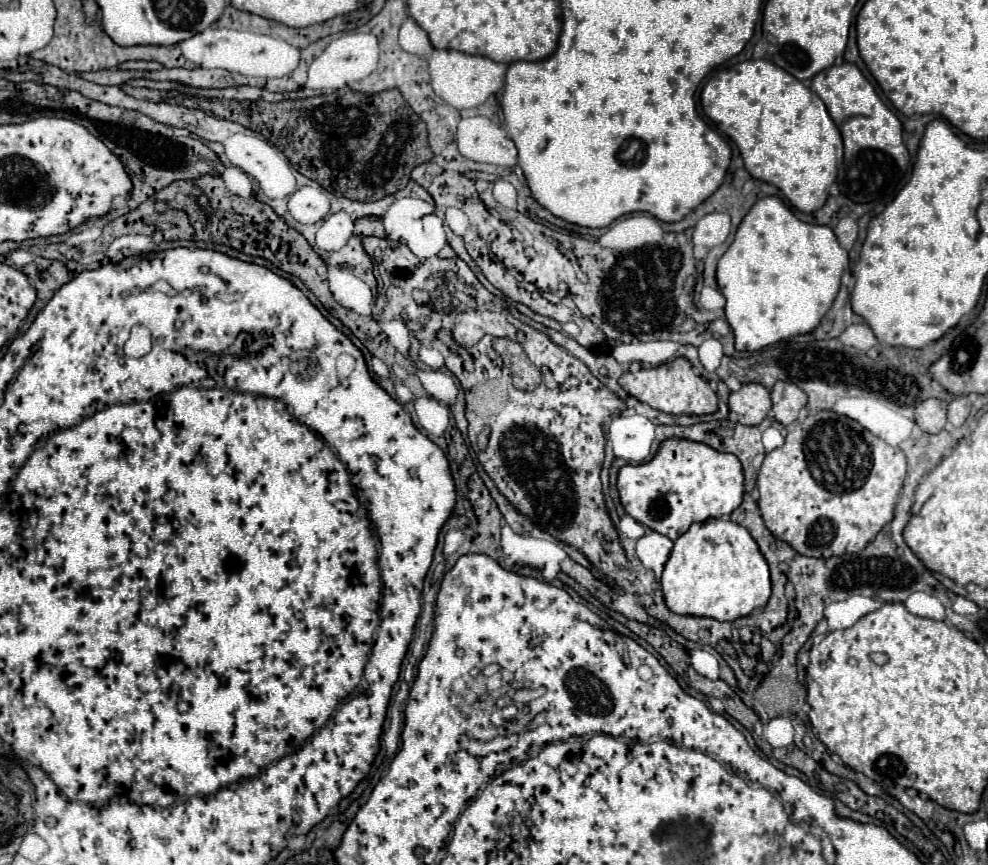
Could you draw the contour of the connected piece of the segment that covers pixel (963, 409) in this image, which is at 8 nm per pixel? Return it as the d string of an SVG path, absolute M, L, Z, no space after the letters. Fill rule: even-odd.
M956 397L948 403L948 421L950 425L962 425L970 413L970 401L968 397Z

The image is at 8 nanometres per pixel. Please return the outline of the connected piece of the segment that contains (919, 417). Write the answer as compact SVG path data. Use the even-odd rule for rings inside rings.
M926 399L916 407L916 423L924 433L940 433L946 427L946 403Z

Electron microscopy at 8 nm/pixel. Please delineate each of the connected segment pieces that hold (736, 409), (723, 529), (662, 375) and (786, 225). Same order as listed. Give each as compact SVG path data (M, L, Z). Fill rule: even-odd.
M758 383L742 385L738 391L730 393L728 407L730 407L730 419L742 425L758 425L772 407L770 391Z
M724 519L692 523L690 529L674 541L660 583L672 613L712 617L718 621L752 615L768 603L772 593L768 563L758 543L746 527Z
M678 357L670 363L658 365L658 367L642 367L638 373L624 373L620 377L620 387L628 391L632 397L636 397L642 403L648 403L652 409L674 413L674 415L704 415L714 413L718 407L718 397L708 385L708 381L694 373L688 359Z
M762 197L742 219L734 243L718 261L718 287L726 297L726 319L736 337L738 351L758 351L780 339L810 333L832 307L844 269L848 267L848 251L840 247L834 231L826 225L810 225L800 221L780 197Z

